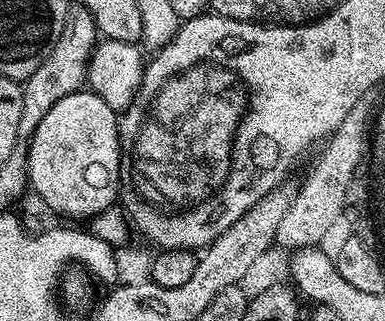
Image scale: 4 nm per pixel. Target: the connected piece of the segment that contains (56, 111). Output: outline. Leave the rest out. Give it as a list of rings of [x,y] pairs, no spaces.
[[[83,88],[74,94],[64,96],[64,100],[56,100],[44,115],[44,120],[36,128],[36,132],[28,139],[26,146],[26,177],[28,186],[38,195],[47,211],[55,210],[63,214],[63,219],[83,218],[89,220],[100,212],[115,205],[118,198],[118,179],[122,172],[122,149],[118,143],[119,115],[100,96]]]

